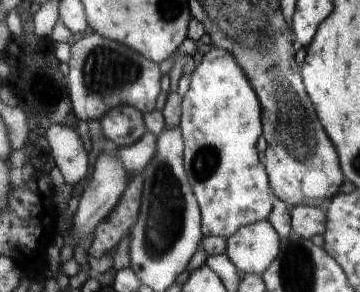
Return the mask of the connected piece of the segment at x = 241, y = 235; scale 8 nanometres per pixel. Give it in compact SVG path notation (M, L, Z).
M269 219L243 225L227 240L225 254L241 273L261 276L275 259L282 245L281 237Z

